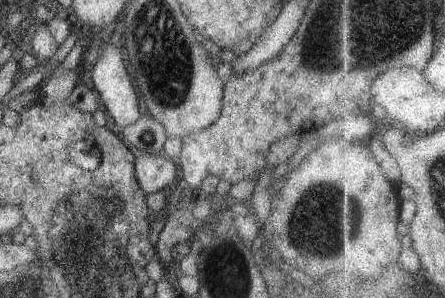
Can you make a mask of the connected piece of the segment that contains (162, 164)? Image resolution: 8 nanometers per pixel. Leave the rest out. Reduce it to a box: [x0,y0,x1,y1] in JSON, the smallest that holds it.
[133,154,178,195]

